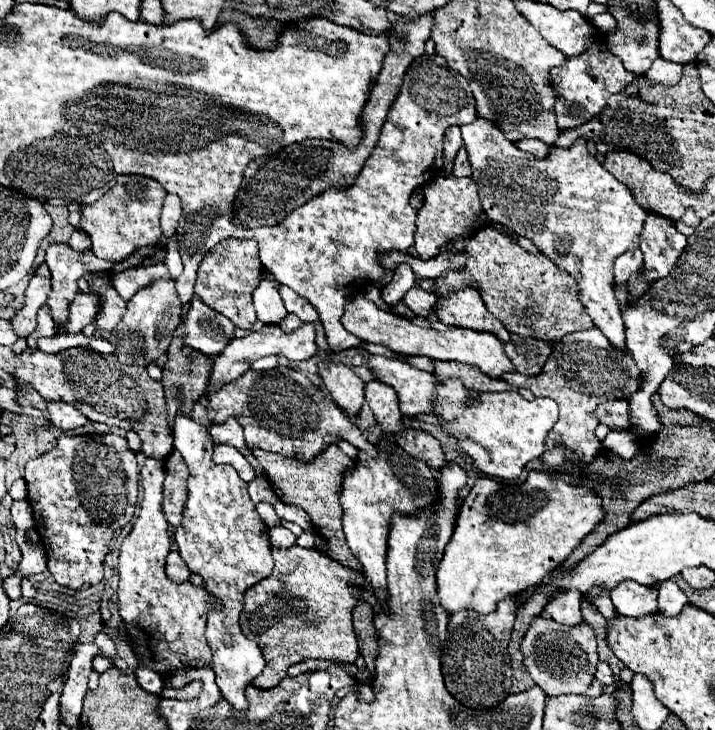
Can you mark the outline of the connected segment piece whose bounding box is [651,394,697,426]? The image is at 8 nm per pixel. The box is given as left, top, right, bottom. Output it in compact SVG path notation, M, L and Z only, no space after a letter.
M653 394L651 396L651 404L659 416L659 420L663 420L667 426L675 426L675 424L691 424L697 420L697 416L693 412L687 412L687 410L671 410L667 406L663 406L659 394Z

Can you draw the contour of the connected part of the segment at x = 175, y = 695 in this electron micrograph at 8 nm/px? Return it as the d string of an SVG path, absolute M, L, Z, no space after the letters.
M195 680L179 690L165 687L161 693L161 698L189 700L198 696L201 688L202 682L200 680Z

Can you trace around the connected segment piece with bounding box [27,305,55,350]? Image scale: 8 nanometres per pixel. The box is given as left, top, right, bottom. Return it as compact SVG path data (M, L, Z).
M44 305L38 311L37 328L27 338L27 347L31 350L37 349L37 340L42 337L50 337L55 334L54 322L51 318L49 307Z

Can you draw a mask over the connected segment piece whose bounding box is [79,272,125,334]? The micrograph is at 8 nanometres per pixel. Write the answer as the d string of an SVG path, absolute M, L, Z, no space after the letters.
M93 272L91 276L93 276L91 284L83 278L79 280L79 290L89 292L89 286L97 288L97 294L99 294L99 300L101 300L101 314L97 316L97 332L109 334L115 328L115 324L119 324L119 320L125 312L125 302L115 292L115 288L111 288L109 274L105 274L105 278L99 278L97 272Z

